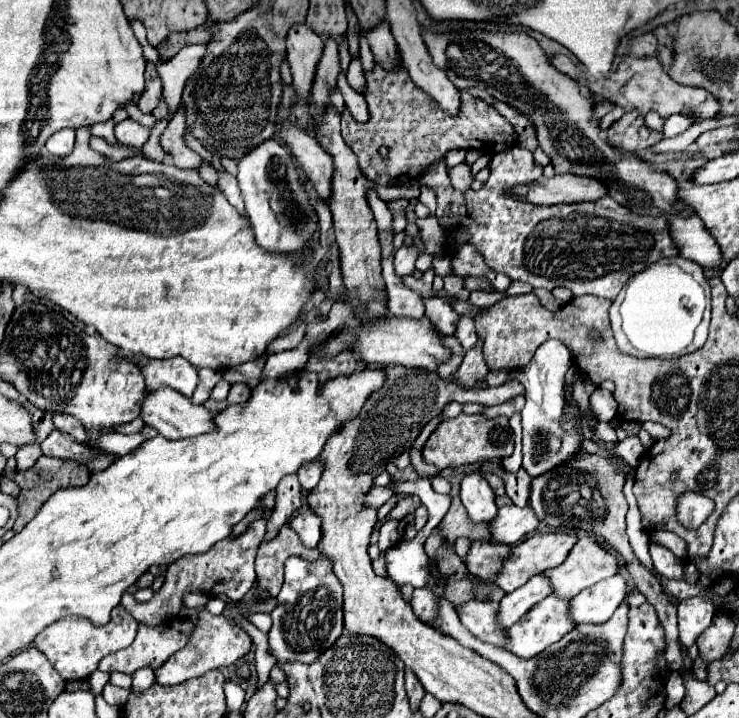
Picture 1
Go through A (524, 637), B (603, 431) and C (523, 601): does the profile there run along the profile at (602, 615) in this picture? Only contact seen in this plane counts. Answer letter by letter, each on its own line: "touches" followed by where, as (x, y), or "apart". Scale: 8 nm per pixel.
A: touches (569, 613)
B: apart
C: apart

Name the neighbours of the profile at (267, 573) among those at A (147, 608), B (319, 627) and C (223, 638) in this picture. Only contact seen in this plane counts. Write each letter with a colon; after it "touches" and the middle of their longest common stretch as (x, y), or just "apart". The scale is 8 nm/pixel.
A: touches (254, 562)
B: touches (285, 562)
C: apart

